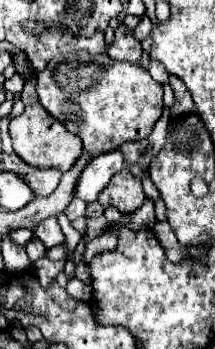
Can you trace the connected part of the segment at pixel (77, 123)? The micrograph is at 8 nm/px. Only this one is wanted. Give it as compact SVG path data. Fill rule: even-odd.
M70 52L66 56L50 60L50 64L36 74L36 92L40 104L72 134L78 134L82 138L84 152L90 156L118 150L124 142L148 138L162 114L162 86L150 76L150 72L138 64L110 60L106 54Z

